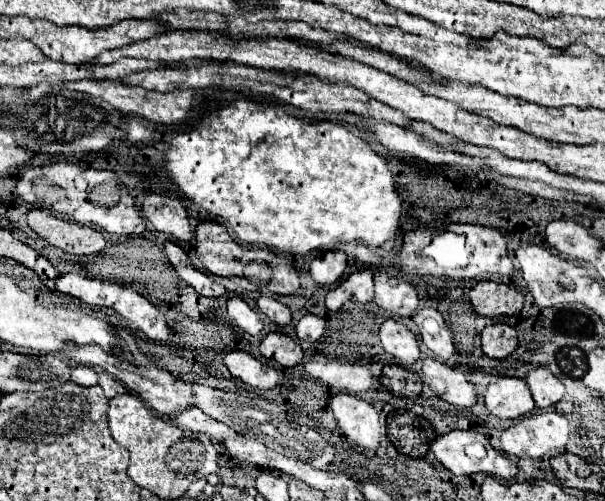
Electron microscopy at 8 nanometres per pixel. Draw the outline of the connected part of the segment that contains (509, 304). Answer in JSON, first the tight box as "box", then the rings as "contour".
{"box":[469,280,523,318],"contour":[[[489,280],[477,282],[469,290],[469,300],[475,312],[485,318],[513,316],[513,314],[519,314],[523,308],[523,296],[517,290]]]}

